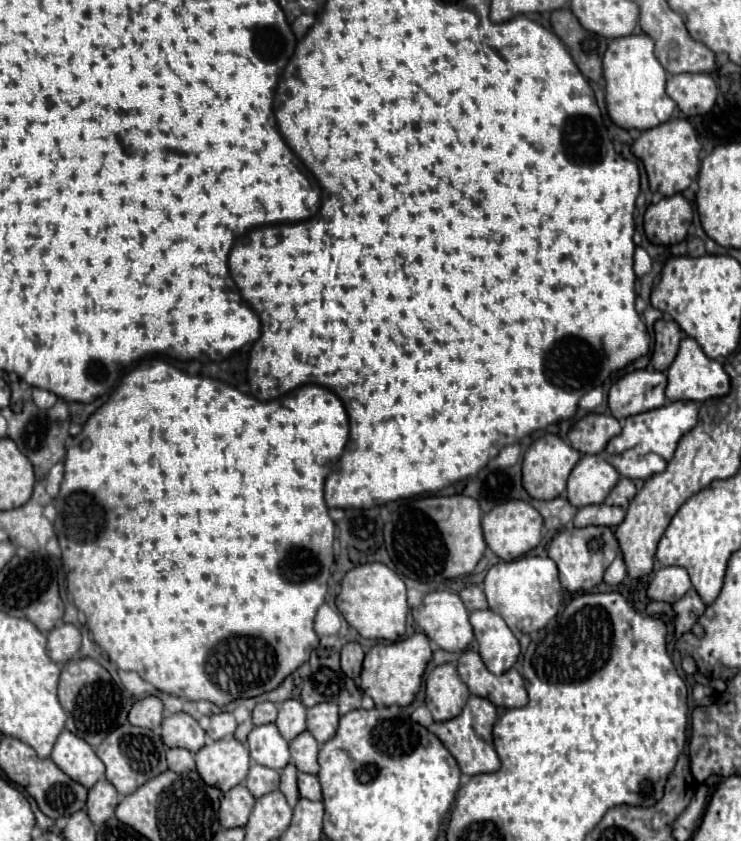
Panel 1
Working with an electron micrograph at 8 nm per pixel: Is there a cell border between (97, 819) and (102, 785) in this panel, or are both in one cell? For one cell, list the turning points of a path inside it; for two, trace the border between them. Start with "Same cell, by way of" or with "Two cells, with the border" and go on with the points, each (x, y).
Same cell, by way of (97, 795)

